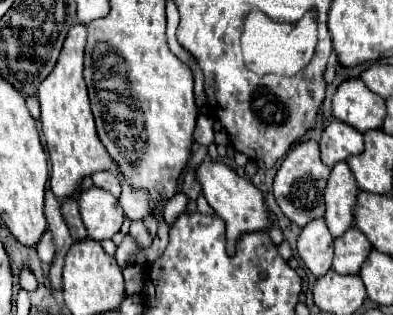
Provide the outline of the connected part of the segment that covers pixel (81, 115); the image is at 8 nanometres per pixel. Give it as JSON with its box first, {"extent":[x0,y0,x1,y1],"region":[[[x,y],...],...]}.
{"extent":[39,24,151,220],"region":[[[81,24],[71,26],[57,66],[39,86],[43,136],[47,140],[49,160],[51,160],[51,166],[53,166],[49,184],[51,184],[53,194],[59,200],[65,200],[65,198],[73,198],[73,196],[79,194],[81,180],[85,176],[91,176],[97,170],[113,170],[122,185],[119,203],[125,216],[129,220],[143,220],[143,218],[151,216],[149,198],[145,198],[145,192],[133,192],[117,164],[109,162],[109,154],[105,154],[105,148],[101,146],[101,140],[97,138],[97,132],[95,132],[95,122],[93,122],[93,114],[91,114],[91,108],[89,108],[87,86],[85,86],[85,80],[83,80],[85,38],[87,38],[87,28],[85,26],[81,26]]]}

